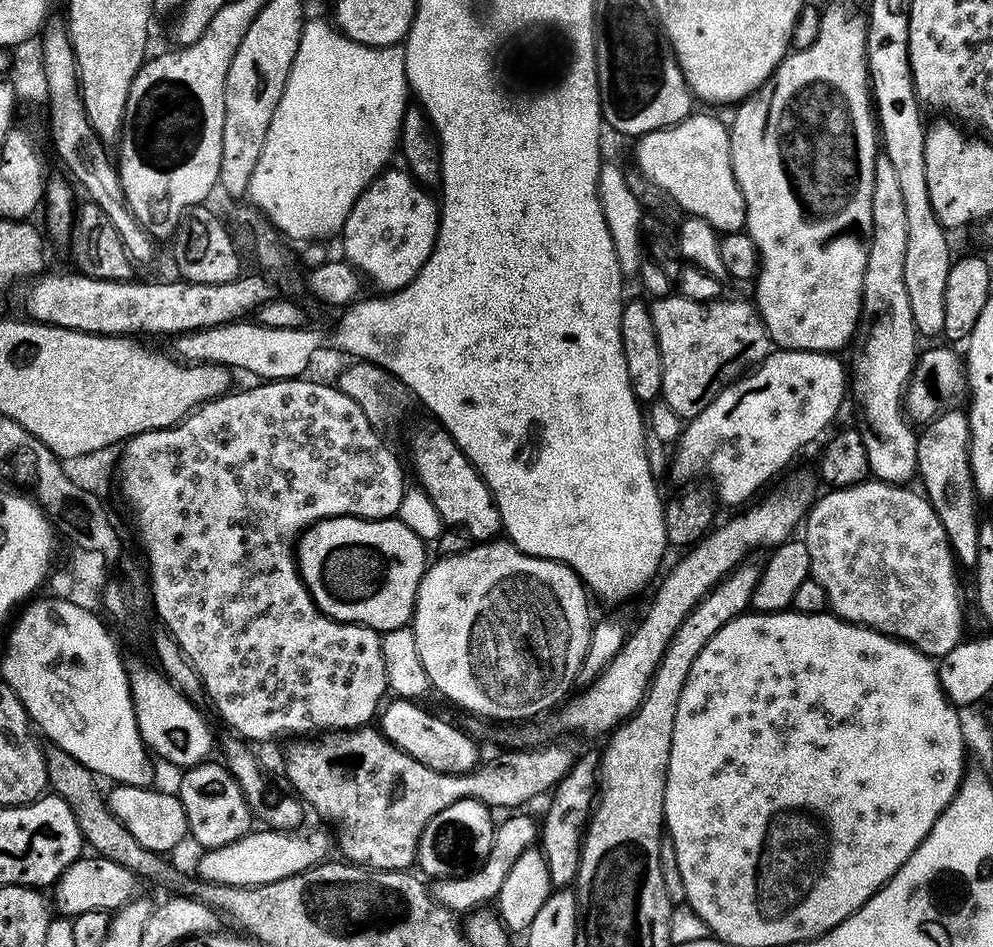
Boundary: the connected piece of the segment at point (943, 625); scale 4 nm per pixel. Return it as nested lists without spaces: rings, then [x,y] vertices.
[[[869,478],[863,484],[825,491],[825,496],[821,500],[819,497],[808,510],[808,515],[802,524],[802,539],[806,550],[810,550],[811,579],[816,580],[826,590],[828,608],[832,615],[839,616],[841,620],[851,624],[861,624],[867,628],[885,632],[888,636],[895,636],[898,640],[912,644],[919,652],[925,652],[926,655],[933,658],[939,658],[950,654],[950,650],[954,650],[954,646],[958,646],[961,640],[965,639],[964,600],[960,597],[960,580],[956,577],[958,566],[954,561],[952,548],[948,544],[946,530],[942,526],[938,514],[932,509],[927,495],[921,494],[919,491],[917,491],[918,493],[911,492],[910,489],[911,487],[908,486],[886,484],[883,480]]]

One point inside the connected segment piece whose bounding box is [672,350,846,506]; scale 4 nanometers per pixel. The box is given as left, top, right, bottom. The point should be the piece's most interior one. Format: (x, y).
(752, 428)

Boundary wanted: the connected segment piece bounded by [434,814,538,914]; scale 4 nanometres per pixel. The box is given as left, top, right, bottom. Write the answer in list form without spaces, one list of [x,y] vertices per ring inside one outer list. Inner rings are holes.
[[[512,814],[508,820],[495,825],[493,845],[490,846],[489,856],[471,871],[464,875],[455,876],[452,879],[441,879],[434,888],[434,895],[440,904],[444,904],[454,914],[470,914],[475,910],[485,907],[487,902],[495,901],[500,893],[500,887],[504,881],[504,873],[514,866],[516,857],[521,856],[526,849],[533,847],[538,836],[538,824],[528,816]]]

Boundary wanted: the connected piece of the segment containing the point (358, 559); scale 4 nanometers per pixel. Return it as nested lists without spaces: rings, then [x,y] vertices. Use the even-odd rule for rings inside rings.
[[[332,516],[329,520],[316,521],[300,533],[294,555],[308,593],[327,616],[345,624],[363,624],[383,634],[405,627],[411,621],[418,586],[426,571],[424,548],[425,541],[399,518],[361,520],[358,516]]]

